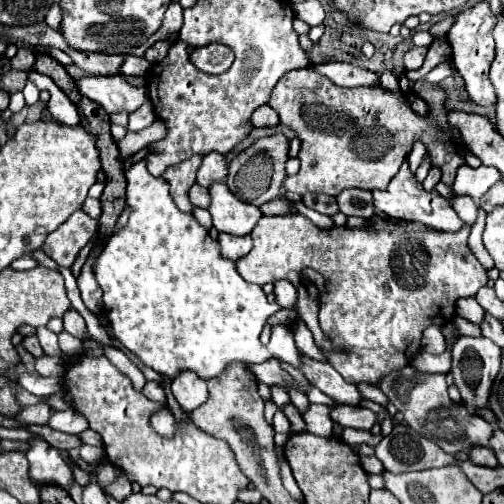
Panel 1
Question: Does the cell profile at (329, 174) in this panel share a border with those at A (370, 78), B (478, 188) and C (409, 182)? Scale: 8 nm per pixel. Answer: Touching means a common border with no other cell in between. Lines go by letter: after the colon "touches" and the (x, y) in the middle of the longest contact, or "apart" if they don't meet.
A: touches (341, 85)
B: touches (455, 174)
C: touches (392, 178)

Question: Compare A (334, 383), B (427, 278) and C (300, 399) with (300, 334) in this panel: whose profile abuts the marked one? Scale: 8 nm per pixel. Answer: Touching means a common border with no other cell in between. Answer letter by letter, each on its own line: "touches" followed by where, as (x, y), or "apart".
A: touches (314, 358)
B: touches (325, 356)
C: apart

